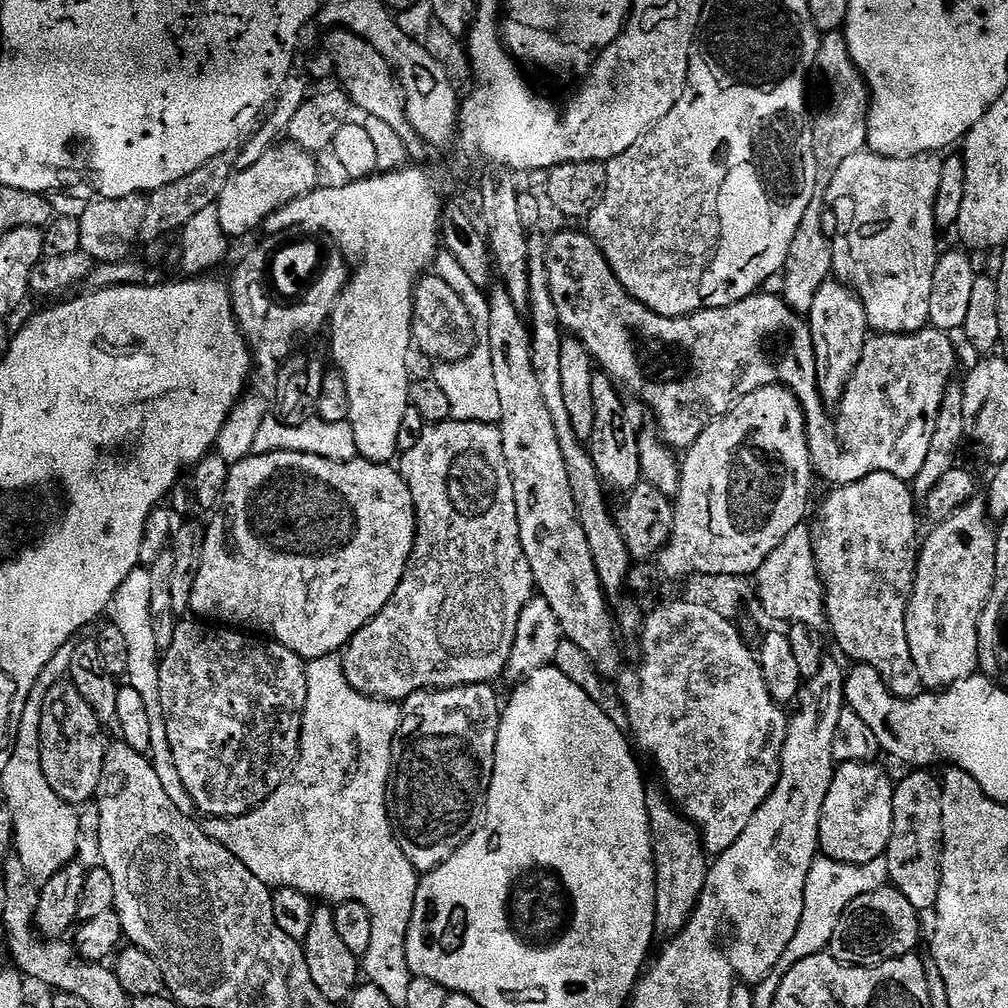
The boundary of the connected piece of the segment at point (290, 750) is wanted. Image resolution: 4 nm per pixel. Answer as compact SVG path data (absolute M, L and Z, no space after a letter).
M181 619L174 630L174 642L163 651L160 662L160 685L162 686L162 710L166 718L166 734L170 734L170 764L178 770L182 786L188 792L189 801L208 818L231 818L244 816L253 812L258 805L266 803L292 775L296 767L296 758L300 755L300 735L302 734L302 718L308 697L306 686L307 663L294 650L286 650L286 646L276 643L271 638L257 638L240 630L227 626L213 626L199 619Z

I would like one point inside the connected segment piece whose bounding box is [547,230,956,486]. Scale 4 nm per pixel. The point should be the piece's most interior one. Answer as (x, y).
(689, 370)

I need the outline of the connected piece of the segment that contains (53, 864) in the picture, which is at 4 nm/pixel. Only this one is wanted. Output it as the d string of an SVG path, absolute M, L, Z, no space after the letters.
M62 651L48 663L40 676L35 677L33 684L36 685L24 704L24 713L21 716L19 713L18 723L14 728L12 757L4 768L2 796L8 801L14 814L14 852L22 858L22 866L26 866L26 870L30 870L30 874L38 882L57 876L66 865L73 863L77 859L76 847L80 844L80 816L76 813L79 811L62 798L58 798L58 794L54 794L50 782L46 782L46 774L40 761L40 719L44 696L52 685L61 683L60 672L67 673L69 668L69 653Z

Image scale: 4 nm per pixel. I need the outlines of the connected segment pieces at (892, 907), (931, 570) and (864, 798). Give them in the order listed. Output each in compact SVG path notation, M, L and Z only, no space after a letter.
M885 886L873 892L864 892L840 915L838 926L834 926L834 938L830 945L830 954L839 964L851 964L854 968L873 968L882 962L897 960L913 955L917 951L916 943L920 940L921 913L916 911L906 898L891 886Z
M980 498L963 504L954 515L939 521L933 528L936 529L929 534L925 544L923 541L918 552L916 581L912 597L908 599L906 638L910 642L910 654L914 658L914 666L918 666L918 678L923 687L943 690L956 680L977 675L980 667L978 622L996 587L996 532L988 514L988 505Z
M850 762L849 764L841 764L833 771L832 781L830 782L830 790L826 794L826 802L822 806L822 818L820 819L820 852L825 856L829 856L831 860L836 860L840 864L869 864L874 862L874 858L885 855L890 842L890 834L892 833L892 823L894 822L894 780L891 780L882 769L879 763L869 762L859 764L858 762Z

